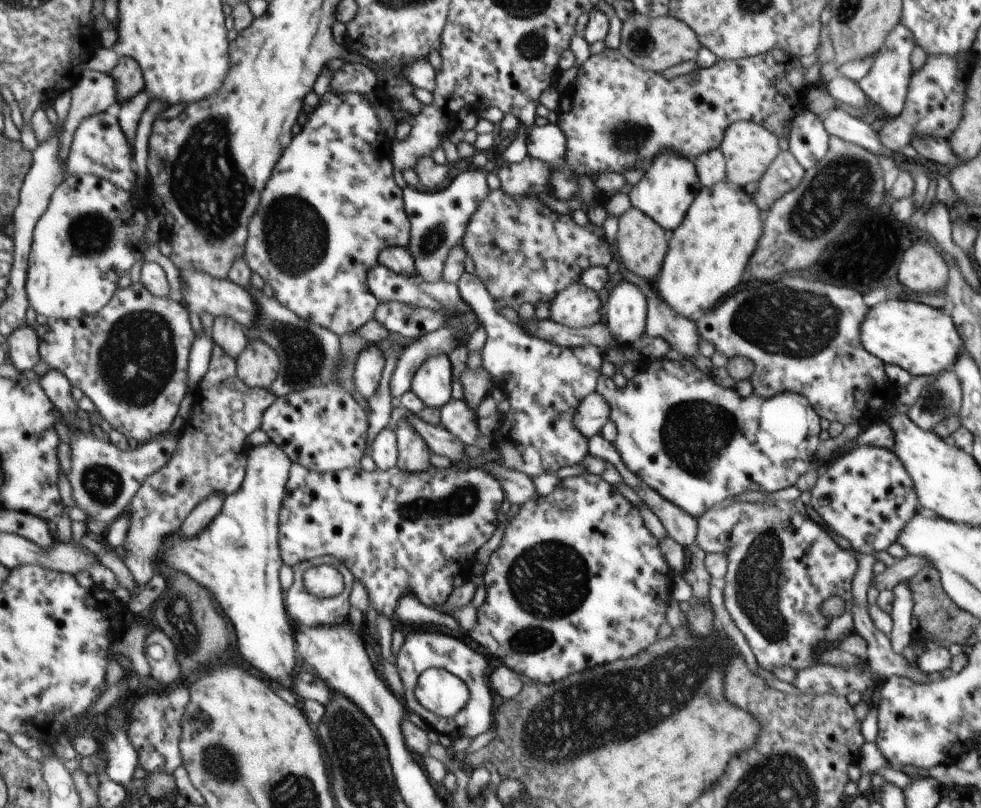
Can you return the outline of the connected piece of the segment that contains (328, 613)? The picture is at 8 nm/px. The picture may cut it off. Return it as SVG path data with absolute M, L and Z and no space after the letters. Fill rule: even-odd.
M319 557L316 559L306 560L302 563L296 564L293 567L295 573L294 583L290 586L290 589L286 592L286 605L290 614L291 620L295 628L304 629L313 625L338 625L343 624L347 618L349 618L349 612L351 612L350 596L356 581L356 576L351 572L347 565L343 564L342 561L337 560L335 557ZM319 565L331 565L341 571L344 576L346 589L334 599L322 599L314 594L311 594L307 590L304 583L304 574L309 568Z

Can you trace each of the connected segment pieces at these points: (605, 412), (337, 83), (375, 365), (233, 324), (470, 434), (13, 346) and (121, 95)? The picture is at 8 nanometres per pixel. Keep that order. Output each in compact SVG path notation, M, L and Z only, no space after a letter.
M596 392L582 397L575 407L573 424L587 439L602 430L605 421L609 420L609 405L606 400Z
M346 60L345 64L333 74L329 88L334 93L361 95L371 92L375 86L378 86L375 73L367 65Z
M369 343L359 353L358 363L354 372L355 384L359 394L366 400L377 388L382 368L384 367L385 353L376 345Z
M218 316L211 331L216 344L222 346L236 360L250 343L246 328L228 316Z
M451 399L439 409L439 422L464 446L473 446L479 435L475 413L472 413L461 399Z
M23 323L7 337L7 341L9 356L19 370L31 370L41 362L42 340L31 324Z
M124 56L118 59L111 74L117 83L118 104L133 98L146 88L146 78L141 68L135 57Z

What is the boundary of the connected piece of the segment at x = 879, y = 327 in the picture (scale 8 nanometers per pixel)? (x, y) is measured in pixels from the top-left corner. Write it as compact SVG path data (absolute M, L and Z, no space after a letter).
M887 299L869 308L860 325L860 341L867 352L903 368L915 378L949 371L961 350L961 340L949 316L937 308L899 299Z

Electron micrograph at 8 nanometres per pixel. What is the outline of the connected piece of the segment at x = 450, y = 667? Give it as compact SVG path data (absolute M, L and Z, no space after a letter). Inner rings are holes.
M421 628L404 631L403 643L394 663L401 680L403 700L406 700L407 708L410 708L411 712L417 714L427 724L429 729L432 729L437 734L447 734L451 741L460 736L467 736L467 738L473 739L475 736L492 729L491 704L493 704L493 698L491 698L492 690L488 685L488 674L494 663L490 663L489 659L474 652L468 644L444 633L425 632ZM427 669L445 669L448 673L462 680L468 688L467 702L453 718L434 715L426 708L423 708L415 698L414 688L416 680Z

